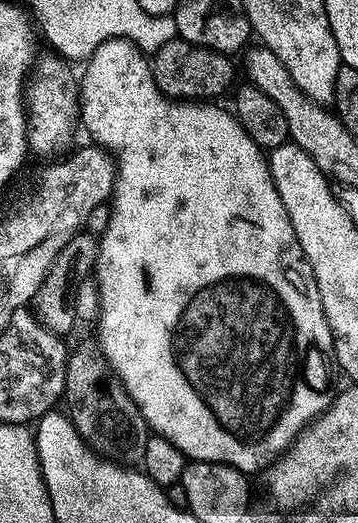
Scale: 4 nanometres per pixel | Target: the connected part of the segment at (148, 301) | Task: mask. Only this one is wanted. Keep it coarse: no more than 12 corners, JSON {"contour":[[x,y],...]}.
{"contour":[[103,41],[99,350],[186,460],[260,472],[333,334],[266,152]]}

